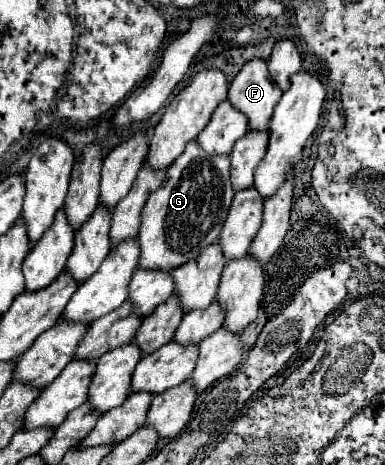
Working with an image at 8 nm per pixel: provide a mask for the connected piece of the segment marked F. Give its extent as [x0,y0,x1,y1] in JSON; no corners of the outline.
[229,58,281,130]

